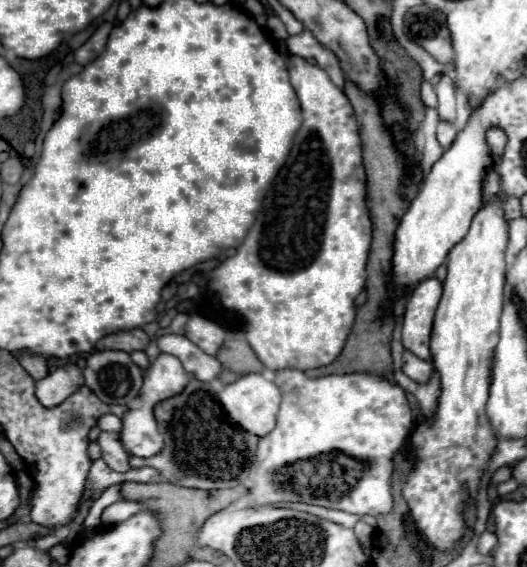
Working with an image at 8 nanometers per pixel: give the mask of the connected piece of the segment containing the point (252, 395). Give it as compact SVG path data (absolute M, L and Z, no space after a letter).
M246 374L230 384L224 386L224 390L218 394L224 410L232 418L232 422L240 424L244 430L248 430L254 436L264 436L274 430L276 426L276 414L280 408L280 390L274 382L266 380L262 374Z

